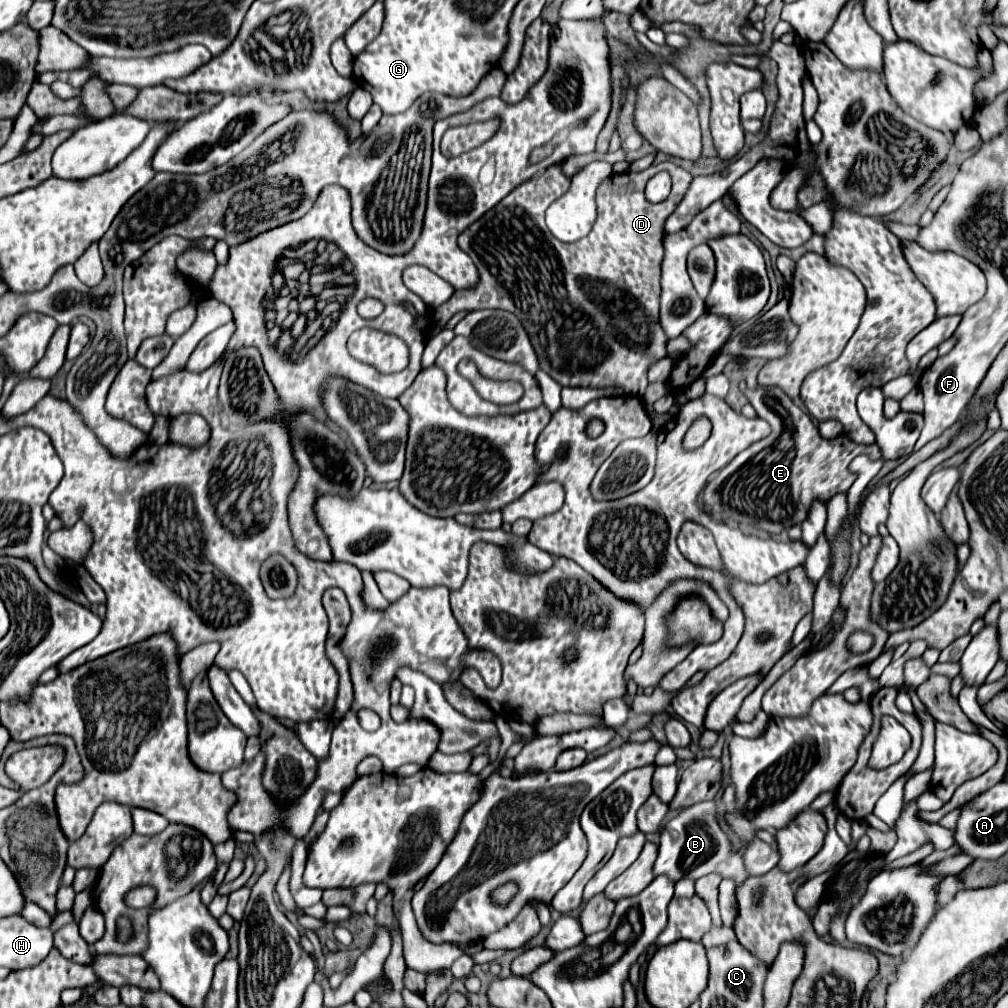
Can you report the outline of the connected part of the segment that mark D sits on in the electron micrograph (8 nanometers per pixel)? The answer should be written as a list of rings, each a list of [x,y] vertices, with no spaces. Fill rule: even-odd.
[[[663,161],[663,163],[657,163],[657,165],[651,165],[649,169],[645,171],[639,171],[639,173],[623,173],[623,175],[611,175],[607,177],[605,181],[601,181],[601,185],[597,187],[597,221],[593,225],[593,231],[585,237],[585,239],[579,239],[575,243],[561,243],[559,239],[553,237],[553,233],[549,233],[547,225],[545,225],[545,209],[565,194],[565,191],[569,189],[571,185],[571,179],[563,173],[563,167],[561,165],[553,165],[549,169],[545,169],[539,177],[533,177],[525,183],[521,183],[519,187],[515,187],[497,207],[493,207],[489,213],[485,213],[481,219],[477,219],[473,225],[469,225],[461,235],[459,235],[459,247],[473,259],[473,263],[477,265],[479,273],[481,273],[481,281],[475,289],[471,291],[455,291],[453,297],[449,301],[443,303],[443,307],[439,305],[437,309],[433,309],[433,323],[435,325],[445,325],[453,315],[461,313],[461,311],[479,311],[479,309],[503,309],[503,311],[509,311],[513,313],[515,317],[519,317],[519,321],[523,323],[525,331],[529,333],[529,339],[531,339],[531,345],[539,357],[539,365],[541,369],[553,377],[559,385],[563,387],[589,387],[589,389],[609,389],[609,387],[621,387],[625,395],[631,395],[631,397],[643,397],[645,395],[645,389],[647,389],[647,367],[665,357],[665,333],[659,325],[659,267],[661,267],[661,259],[663,259],[663,245],[661,245],[661,239],[663,239],[663,223],[665,219],[675,211],[675,207],[679,205],[683,193],[687,191],[689,183],[691,183],[691,175],[681,169],[679,165],[671,163],[671,161]],[[659,171],[667,171],[673,179],[673,189],[671,189],[671,195],[663,201],[663,203],[649,203],[645,199],[645,185],[647,181],[659,173]]]

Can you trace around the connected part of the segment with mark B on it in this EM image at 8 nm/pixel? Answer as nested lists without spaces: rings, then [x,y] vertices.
[[[713,801],[683,809],[663,825],[659,839],[659,857],[653,865],[653,875],[665,875],[671,881],[679,881],[683,877],[699,879],[707,873],[719,873],[721,877],[735,879],[737,887],[741,887],[749,879],[749,873],[743,867],[743,857],[739,855],[737,847],[733,847],[731,837],[721,831],[717,823]]]

